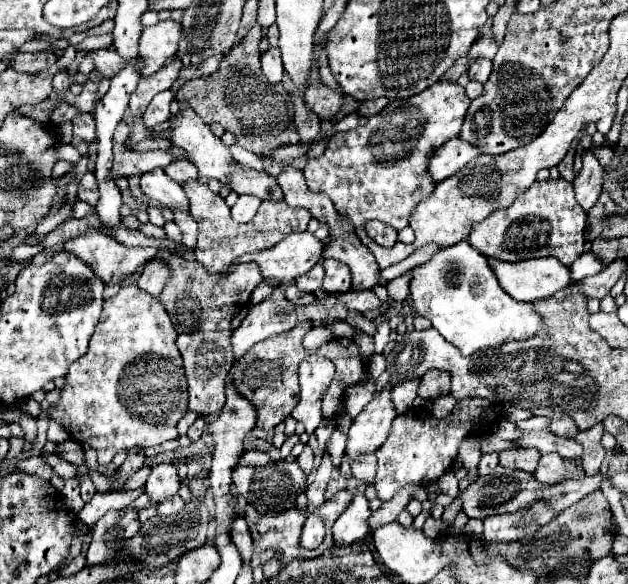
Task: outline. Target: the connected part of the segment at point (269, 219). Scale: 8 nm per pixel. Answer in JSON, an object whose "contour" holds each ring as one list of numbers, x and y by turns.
{"contour":[[189,180,183,184,183,188,185,188,187,200,189,200,189,212,195,218,195,222,199,224,195,258,211,274,219,274,225,266,229,266,237,256,241,256,245,252,259,252,259,250,273,248,291,232,307,230,307,224,311,220,311,214,307,214,307,210,291,210,285,202,263,200,253,222,239,226,231,218,229,206,225,204,225,200,219,194,211,192,207,184,201,184,199,180]]}

